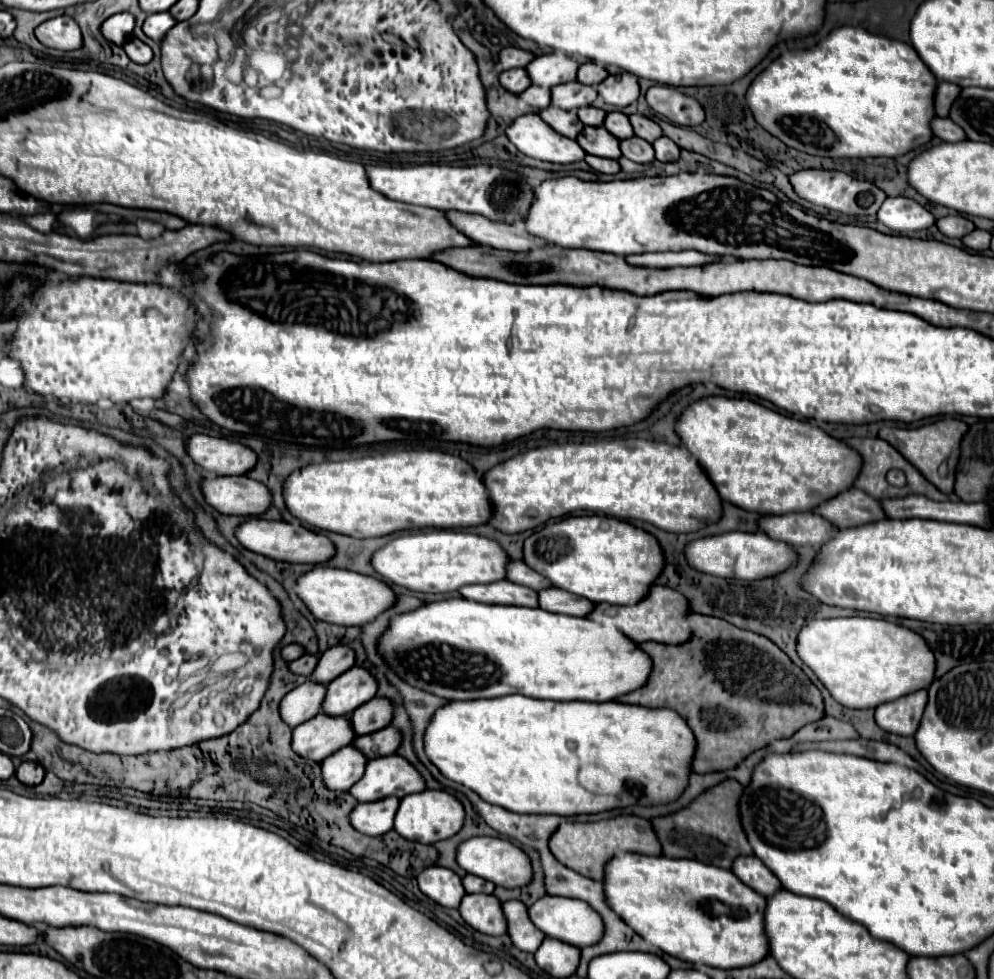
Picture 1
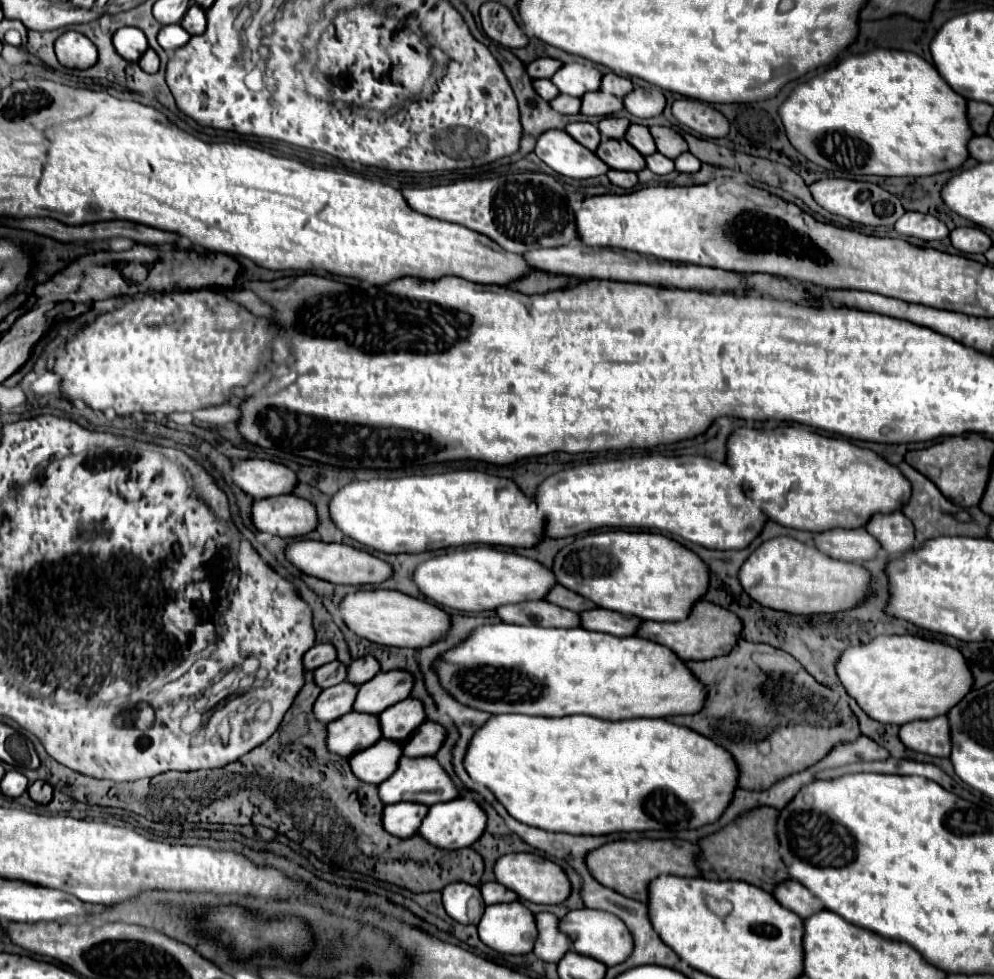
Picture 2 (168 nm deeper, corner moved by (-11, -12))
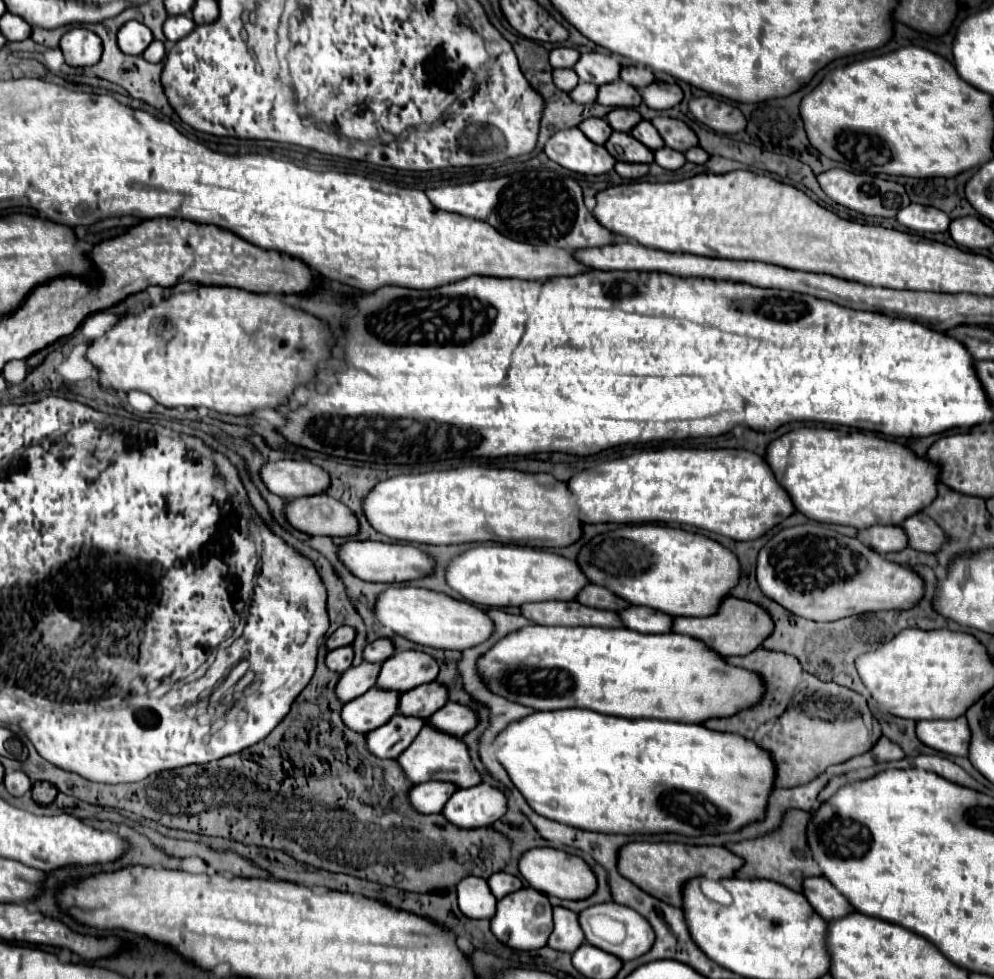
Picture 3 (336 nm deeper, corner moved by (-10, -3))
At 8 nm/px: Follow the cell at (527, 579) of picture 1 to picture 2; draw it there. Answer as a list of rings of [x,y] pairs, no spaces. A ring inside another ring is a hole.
[[[557,585],[557,587],[551,589],[551,593],[547,595],[547,601],[555,603],[555,605],[559,605],[563,609],[577,611],[577,613],[583,613],[587,609],[597,609],[595,603],[589,603],[589,599],[585,599],[585,597],[573,593],[573,591],[569,591],[569,589],[561,587],[561,585]]]

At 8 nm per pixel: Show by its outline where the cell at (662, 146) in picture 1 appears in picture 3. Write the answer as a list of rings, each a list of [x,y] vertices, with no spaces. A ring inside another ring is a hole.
[[[694,146],[694,148],[686,150],[686,152],[684,152],[684,156],[686,156],[686,160],[688,160],[688,162],[694,162],[694,164],[704,164],[704,162],[708,160],[708,154],[706,154],[700,146]]]

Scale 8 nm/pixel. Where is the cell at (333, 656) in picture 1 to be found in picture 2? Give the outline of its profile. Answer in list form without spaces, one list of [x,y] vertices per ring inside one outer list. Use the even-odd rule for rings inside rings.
[[[365,655],[365,657],[355,659],[355,661],[351,663],[347,681],[355,683],[355,685],[361,685],[361,683],[367,683],[369,679],[373,679],[379,671],[381,671],[379,661],[377,661],[373,655]]]

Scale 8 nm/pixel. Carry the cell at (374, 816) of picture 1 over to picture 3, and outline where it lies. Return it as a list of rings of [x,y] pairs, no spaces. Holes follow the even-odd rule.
[[[426,782],[424,786],[414,786],[410,790],[408,804],[420,814],[436,814],[454,790],[454,786],[444,786],[444,782]]]

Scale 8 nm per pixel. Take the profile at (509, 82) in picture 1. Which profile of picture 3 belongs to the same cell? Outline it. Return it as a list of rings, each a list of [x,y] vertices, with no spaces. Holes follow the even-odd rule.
[[[552,70],[552,80],[554,86],[564,92],[570,92],[578,84],[578,76],[572,70]]]

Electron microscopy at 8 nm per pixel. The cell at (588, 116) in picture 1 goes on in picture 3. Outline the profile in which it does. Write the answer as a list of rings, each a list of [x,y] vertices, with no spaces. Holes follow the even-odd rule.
[[[614,108],[612,112],[608,112],[606,120],[616,132],[630,132],[632,126],[642,120],[642,116],[634,108]]]

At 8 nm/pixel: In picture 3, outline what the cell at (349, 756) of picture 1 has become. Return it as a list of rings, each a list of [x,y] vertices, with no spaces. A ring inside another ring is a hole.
[[[396,714],[390,722],[366,736],[366,748],[380,760],[396,760],[398,754],[402,754],[404,748],[412,744],[422,724],[424,720],[420,718],[400,718],[400,714]]]

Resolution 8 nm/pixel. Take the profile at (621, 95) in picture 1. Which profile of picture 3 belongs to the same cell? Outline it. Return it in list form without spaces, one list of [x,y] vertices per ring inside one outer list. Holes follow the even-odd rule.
[[[652,82],[642,90],[642,102],[654,110],[666,110],[682,100],[682,90],[676,82]]]

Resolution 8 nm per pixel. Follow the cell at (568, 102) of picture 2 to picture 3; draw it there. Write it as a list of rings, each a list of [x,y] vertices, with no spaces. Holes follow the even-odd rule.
[[[578,82],[578,86],[568,92],[568,96],[578,104],[592,104],[596,100],[596,92],[598,92],[596,86],[586,84],[586,82]]]

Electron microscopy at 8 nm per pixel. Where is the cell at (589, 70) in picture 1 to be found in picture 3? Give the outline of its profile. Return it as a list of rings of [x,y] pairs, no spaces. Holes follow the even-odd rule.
[[[622,66],[620,80],[628,82],[634,88],[640,90],[640,88],[644,88],[644,86],[648,86],[648,84],[654,82],[654,74],[652,74],[652,70],[642,68],[642,66]]]

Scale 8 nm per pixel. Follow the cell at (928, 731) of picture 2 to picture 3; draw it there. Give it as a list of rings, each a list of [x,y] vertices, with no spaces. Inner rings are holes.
[[[964,716],[956,720],[920,720],[916,722],[916,736],[922,744],[952,756],[968,754],[968,726]]]

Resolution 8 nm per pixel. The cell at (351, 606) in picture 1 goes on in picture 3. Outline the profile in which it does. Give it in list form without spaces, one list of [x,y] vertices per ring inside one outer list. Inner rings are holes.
[[[386,588],[376,598],[374,616],[378,624],[410,642],[444,650],[464,650],[484,642],[492,634],[492,622],[484,610],[424,588]]]

